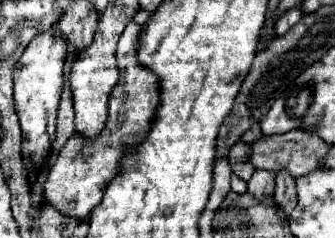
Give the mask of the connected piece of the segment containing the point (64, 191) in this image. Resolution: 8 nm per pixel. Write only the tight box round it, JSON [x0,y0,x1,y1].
[44,21,159,219]

